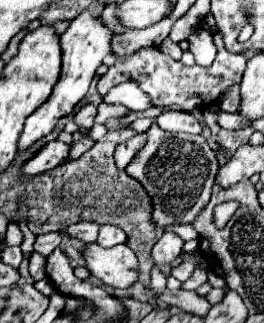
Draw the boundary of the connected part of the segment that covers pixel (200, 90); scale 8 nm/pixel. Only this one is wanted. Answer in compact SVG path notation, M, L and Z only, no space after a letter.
M220 32L214 34L214 44L216 44L217 56L210 68L202 68L202 66L186 68L182 62L172 60L170 56L162 54L158 48L142 48L142 50L134 52L128 60L116 62L114 66L108 68L108 72L104 76L100 76L100 80L98 80L98 92L104 98L112 86L126 82L126 80L134 80L150 96L152 106L178 104L186 110L188 108L190 110L194 110L194 108L204 110L204 108L212 106L232 84L238 84L242 78L242 72L246 68L244 56L226 52Z

